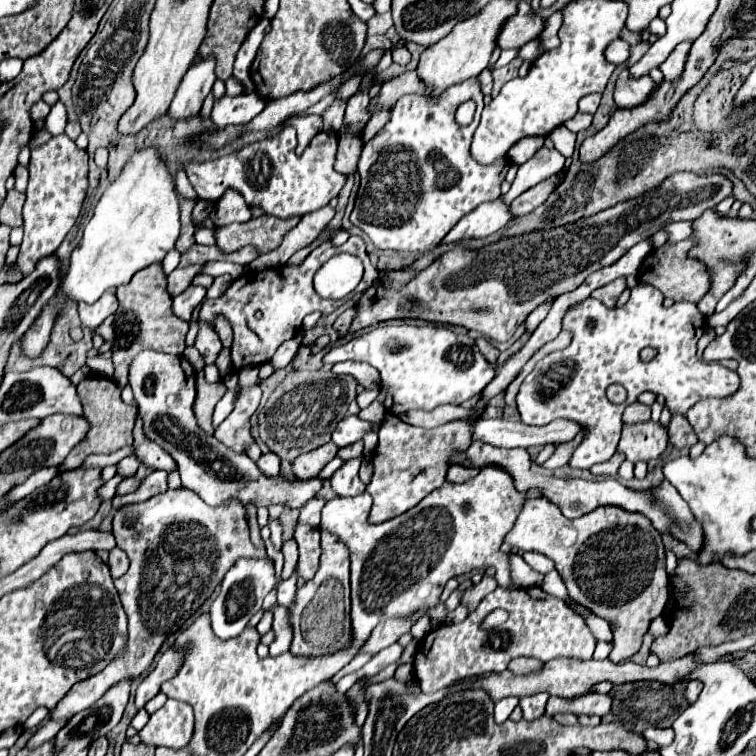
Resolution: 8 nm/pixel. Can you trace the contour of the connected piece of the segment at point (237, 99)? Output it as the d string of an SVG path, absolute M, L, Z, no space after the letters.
M257 92L241 96L225 94L213 104L211 122L215 124L215 128L225 128L229 124L247 124L265 108L265 104L265 98L261 98Z

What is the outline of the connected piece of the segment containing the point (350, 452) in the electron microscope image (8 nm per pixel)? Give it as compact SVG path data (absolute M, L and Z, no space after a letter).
M359 440L352 445L339 449L337 455L344 461L348 461L350 459L362 456L363 450L363 440Z

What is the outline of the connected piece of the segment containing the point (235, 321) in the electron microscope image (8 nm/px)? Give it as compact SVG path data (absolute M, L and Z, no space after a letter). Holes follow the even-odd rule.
M351 236L343 246L333 248L331 242L325 242L321 246L317 246L303 264L299 266L279 266L279 268L269 268L269 270L261 270L261 272L245 272L241 278L233 280L231 286L219 296L219 298L208 299L201 306L199 312L199 320L209 322L211 326L215 326L215 318L217 315L227 316L231 320L235 338L235 362L233 362L233 370L239 372L243 366L259 366L265 364L273 358L275 350L289 338L293 338L297 334L297 330L301 330L301 322L307 314L311 312L321 312L321 314L331 314L335 312L339 306L343 306L345 302L349 302L351 298L363 294L369 286L373 286L373 282L379 278L379 272L375 270L375 266L369 262L369 256L365 252L365 242L359 236ZM335 254L353 254L357 258L361 258L363 266L365 266L365 274L361 284L357 286L357 290L343 298L343 300L325 300L321 298L315 290L313 290L313 276L315 272ZM255 312L261 312L261 318L255 318Z

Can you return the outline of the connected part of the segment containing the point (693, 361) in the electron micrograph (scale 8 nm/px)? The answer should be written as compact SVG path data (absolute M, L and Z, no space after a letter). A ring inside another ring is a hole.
M637 282L637 286L631 290L631 298L621 308L605 308L595 298L587 298L579 304L577 310L569 310L563 318L563 330L569 330L573 334L573 340L569 348L561 352L551 352L543 360L539 360L533 368L533 372L523 380L519 394L517 394L517 410L521 412L521 420L525 424L549 424L555 418L569 418L579 424L585 424L587 436L579 444L579 448L573 452L573 458L569 460L575 468L591 468L597 462L605 462L615 454L619 436L621 436L621 416L625 408L633 402L637 402L637 396L643 392L653 392L657 396L663 396L667 402L667 408L671 414L685 414L695 402L715 396L723 398L733 394L739 388L739 376L737 372L721 366L721 364L707 364L697 358L697 340L705 332L705 316L697 310L691 302L675 302L671 308L663 306L663 294L657 292L653 286L645 286L645 282ZM589 320L595 320L595 328L589 330ZM643 348L655 348L657 354L653 360L643 362L641 350ZM621 384L627 390L627 400L623 404L611 404L605 396L607 386Z

